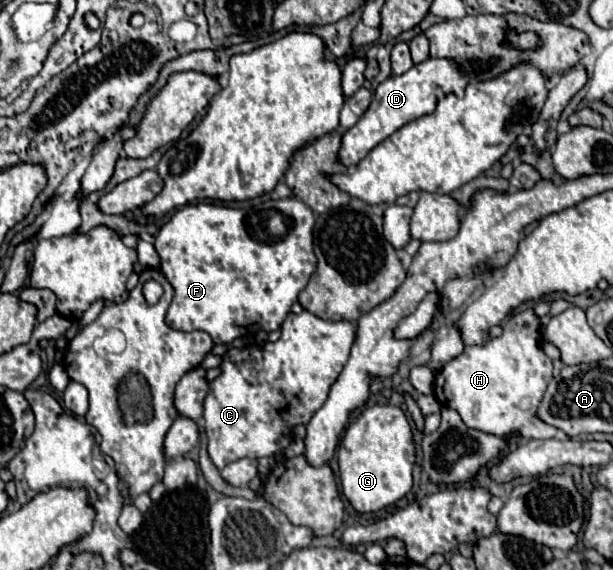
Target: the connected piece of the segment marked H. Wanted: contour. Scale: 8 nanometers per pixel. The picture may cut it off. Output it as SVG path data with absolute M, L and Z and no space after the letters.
M532 310L512 316L504 324L504 334L492 338L486 346L466 346L464 352L452 358L442 370L436 372L434 394L440 404L454 408L468 428L492 434L492 436L522 436L530 438L554 438L556 428L538 418L538 406L546 392L546 386L552 380L552 362L540 348L540 320Z

